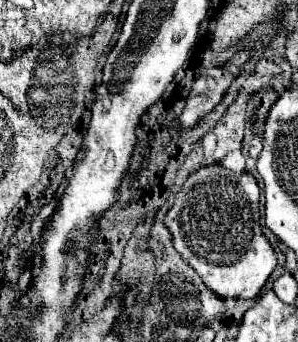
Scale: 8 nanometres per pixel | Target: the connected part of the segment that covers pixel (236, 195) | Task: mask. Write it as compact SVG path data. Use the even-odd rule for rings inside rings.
M207 165L191 173L183 189L175 195L173 207L165 215L165 225L173 235L177 253L201 275L205 285L219 297L255 299L277 267L277 257L259 223L259 185L251 173L233 173L223 165Z

